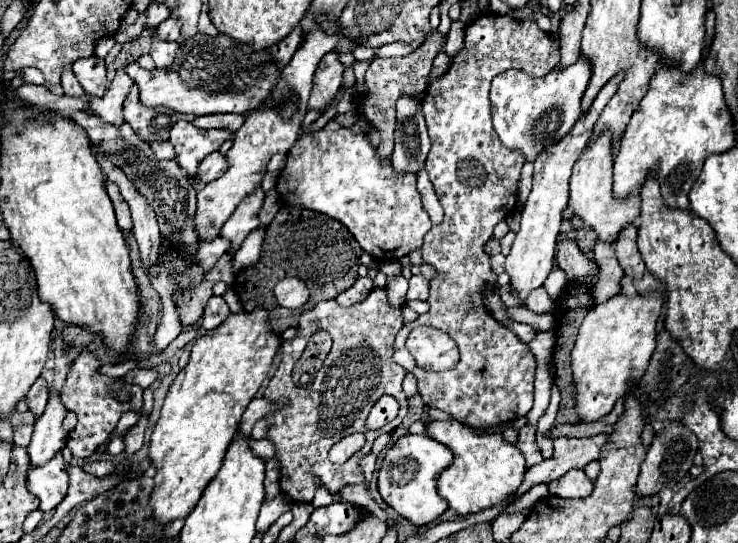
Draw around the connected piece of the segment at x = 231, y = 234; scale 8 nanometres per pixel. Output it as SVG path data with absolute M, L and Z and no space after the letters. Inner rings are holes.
M258 188L258 192L254 192L254 196L250 196L250 200L242 202L242 204L236 208L236 212L226 220L226 224L222 226L220 236L230 242L228 256L232 256L232 254L240 248L242 240L244 240L254 228L260 226L256 214L258 214L258 210L260 210L260 206L262 206L262 200L264 200L264 192Z

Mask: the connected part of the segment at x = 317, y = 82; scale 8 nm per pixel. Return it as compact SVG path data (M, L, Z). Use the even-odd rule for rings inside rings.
M328 52L322 58L314 74L314 86L308 100L308 110L324 110L332 102L342 84L342 70L344 66L338 60L336 52Z

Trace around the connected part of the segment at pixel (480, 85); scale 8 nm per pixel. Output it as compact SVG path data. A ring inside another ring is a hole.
M486 14L476 18L466 26L466 44L464 48L452 58L450 68L432 80L422 96L422 114L428 124L428 134L432 138L432 150L426 158L426 172L430 174L430 182L434 184L436 196L444 208L444 220L438 226L432 226L428 234L424 236L424 242L420 246L422 262L430 264L436 270L436 276L430 280L430 296L428 304L430 310L426 314L420 314L416 322L404 324L398 332L393 346L394 361L404 367L408 372L416 376L418 380L418 392L422 396L422 402L432 408L440 408L454 416L458 422L474 426L474 428L488 428L512 422L516 418L522 418L532 408L532 396L534 396L534 374L536 374L536 358L530 352L528 344L524 344L510 328L502 326L492 318L492 314L484 306L484 290L488 286L498 284L498 274L490 266L490 254L486 254L484 246L492 238L494 226L512 214L516 196L518 196L518 178L520 170L524 166L522 156L516 152L506 150L504 144L500 144L498 134L492 128L490 122L490 102L488 102L488 90L490 82L496 76L496 72L516 68L524 70L530 76L546 76L552 66L558 62L558 40L550 34L540 30L534 22L528 20L514 20L512 16L500 16L500 14ZM416 326L434 326L442 332L448 332L450 338L456 340L460 350L458 366L440 374L424 372L416 366L411 354L404 348L404 342L408 334Z

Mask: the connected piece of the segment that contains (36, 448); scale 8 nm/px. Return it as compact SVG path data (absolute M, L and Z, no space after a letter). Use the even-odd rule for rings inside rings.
M54 392L48 400L48 406L44 414L34 424L32 442L28 446L30 464L34 468L44 466L64 444L66 444L66 432L62 430L62 420L66 416L66 408L60 402L58 394Z

